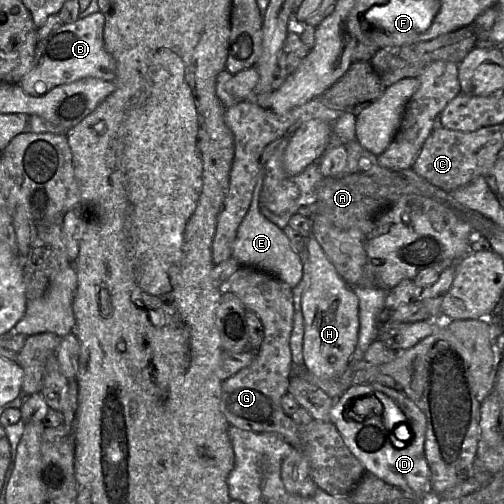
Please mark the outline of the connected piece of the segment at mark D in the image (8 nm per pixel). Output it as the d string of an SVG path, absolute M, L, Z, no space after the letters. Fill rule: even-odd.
M352 384L334 400L329 419L366 472L401 489L410 501L421 502L432 493L432 475L425 456L426 418L402 391L385 385L367 387L366 384ZM367 396L377 399L373 408L376 412L364 420L362 416L355 414L352 406L357 397L360 399ZM403 427L406 428L404 433Z

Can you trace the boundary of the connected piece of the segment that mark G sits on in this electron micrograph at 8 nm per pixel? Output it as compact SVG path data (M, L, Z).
M241 266L237 269L225 284L225 288L237 295L247 310L251 310L258 315L264 327L264 339L249 366L223 379L222 411L230 425L253 432L273 432L293 446L298 446L300 445L300 430L297 429L297 424L290 416L285 414L281 407L281 399L288 393L292 368L290 337L295 313L293 288L267 272L249 266Z

